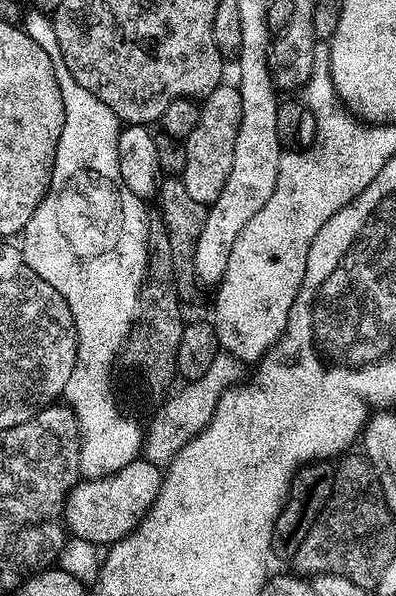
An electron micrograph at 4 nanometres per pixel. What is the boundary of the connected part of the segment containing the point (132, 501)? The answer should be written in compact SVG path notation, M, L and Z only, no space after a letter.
M146 460L125 464L107 478L83 480L71 491L64 510L64 523L70 535L98 546L112 546L135 532L151 511L163 486L164 471Z

